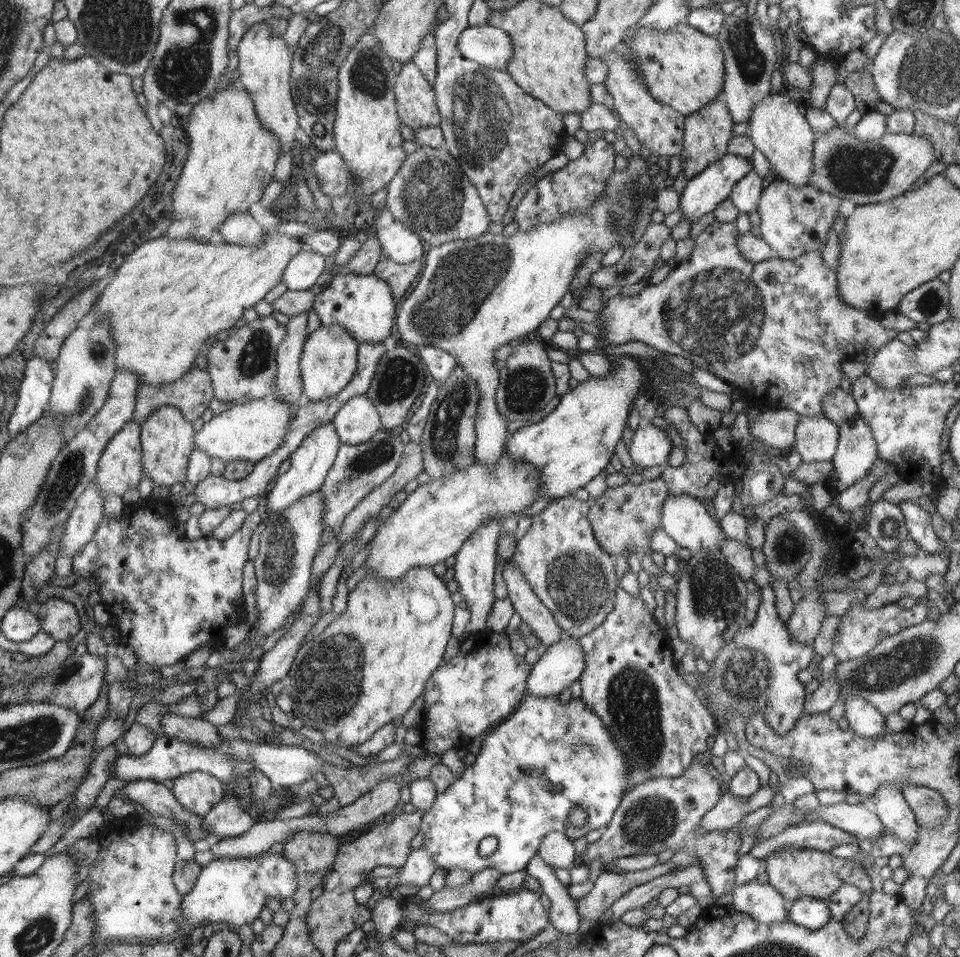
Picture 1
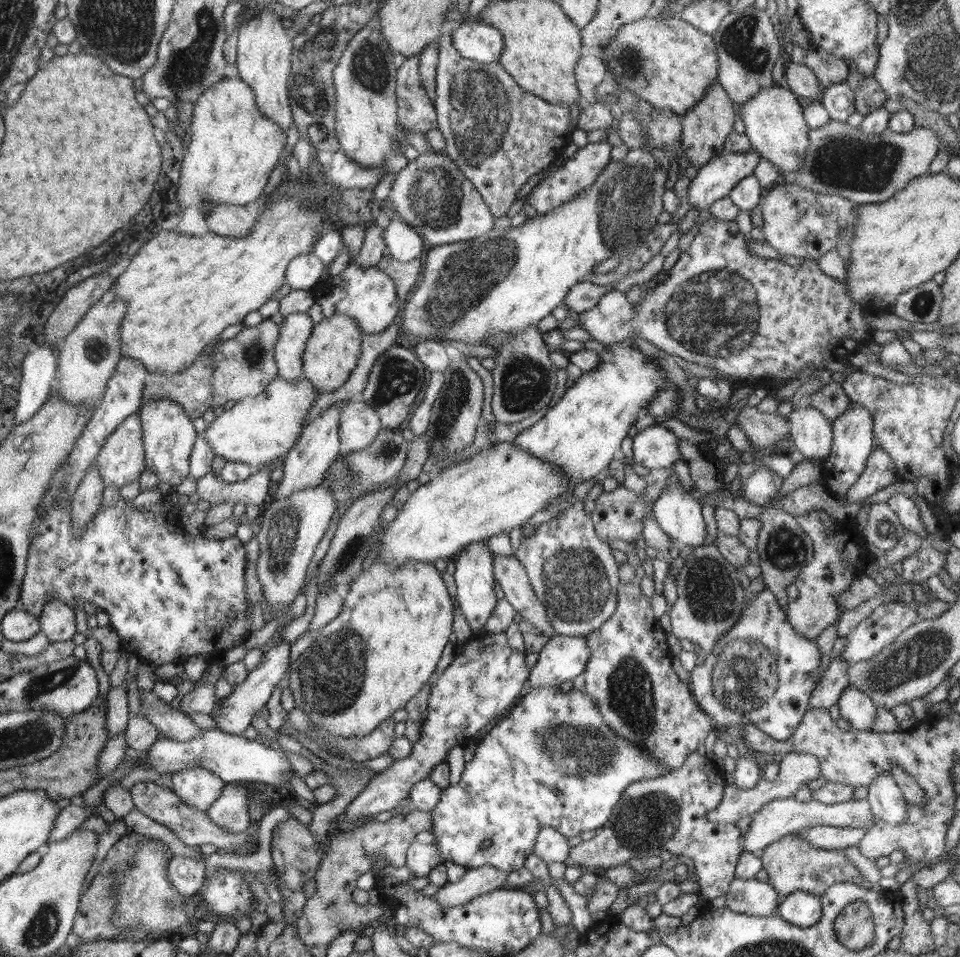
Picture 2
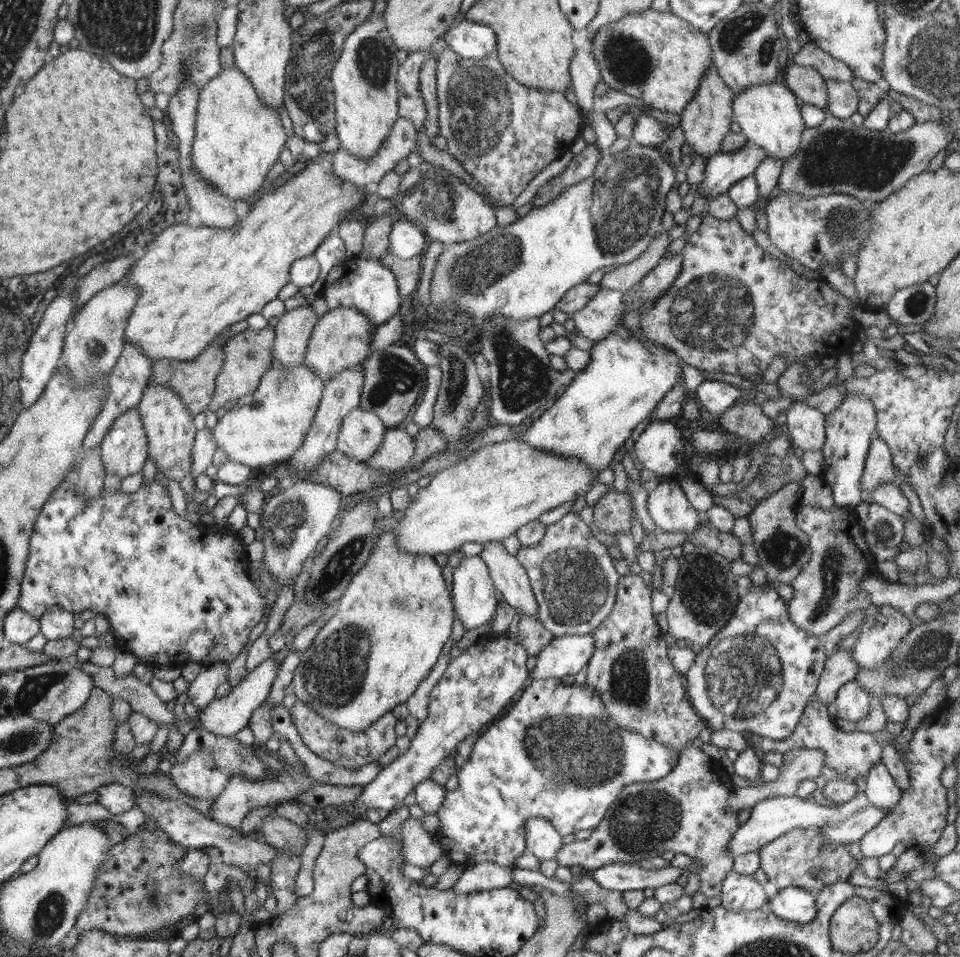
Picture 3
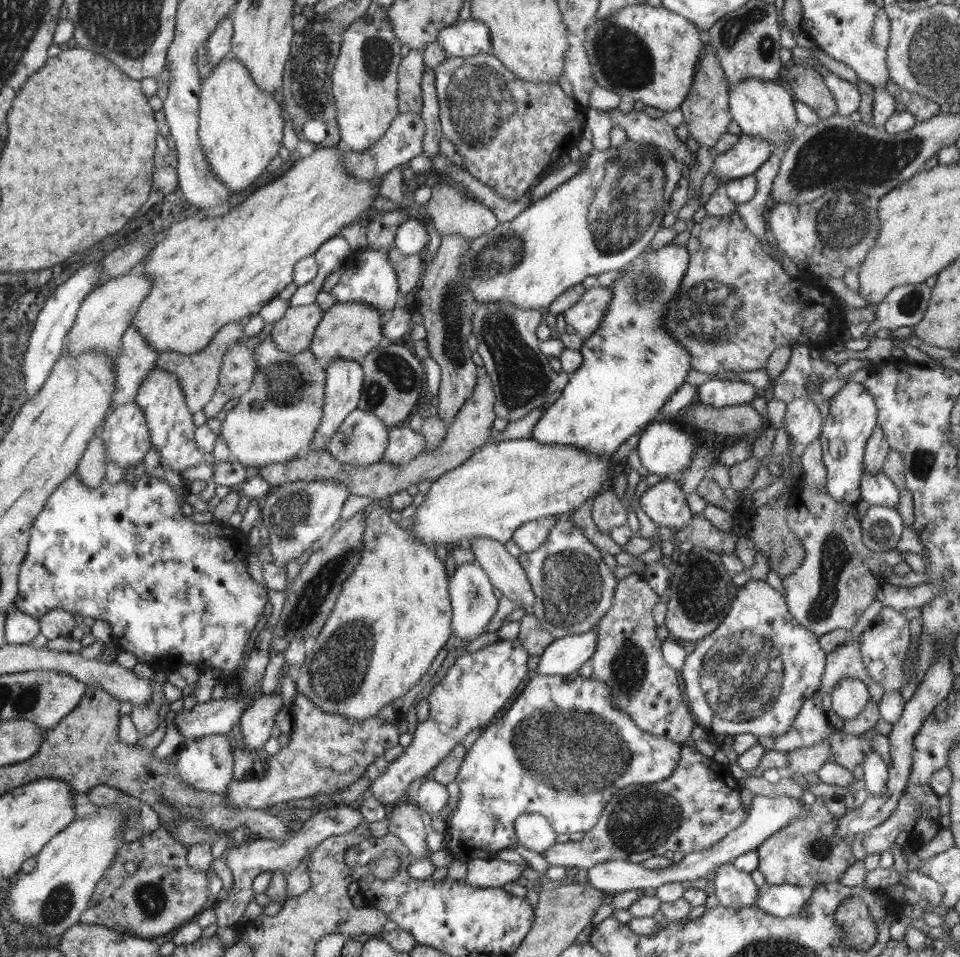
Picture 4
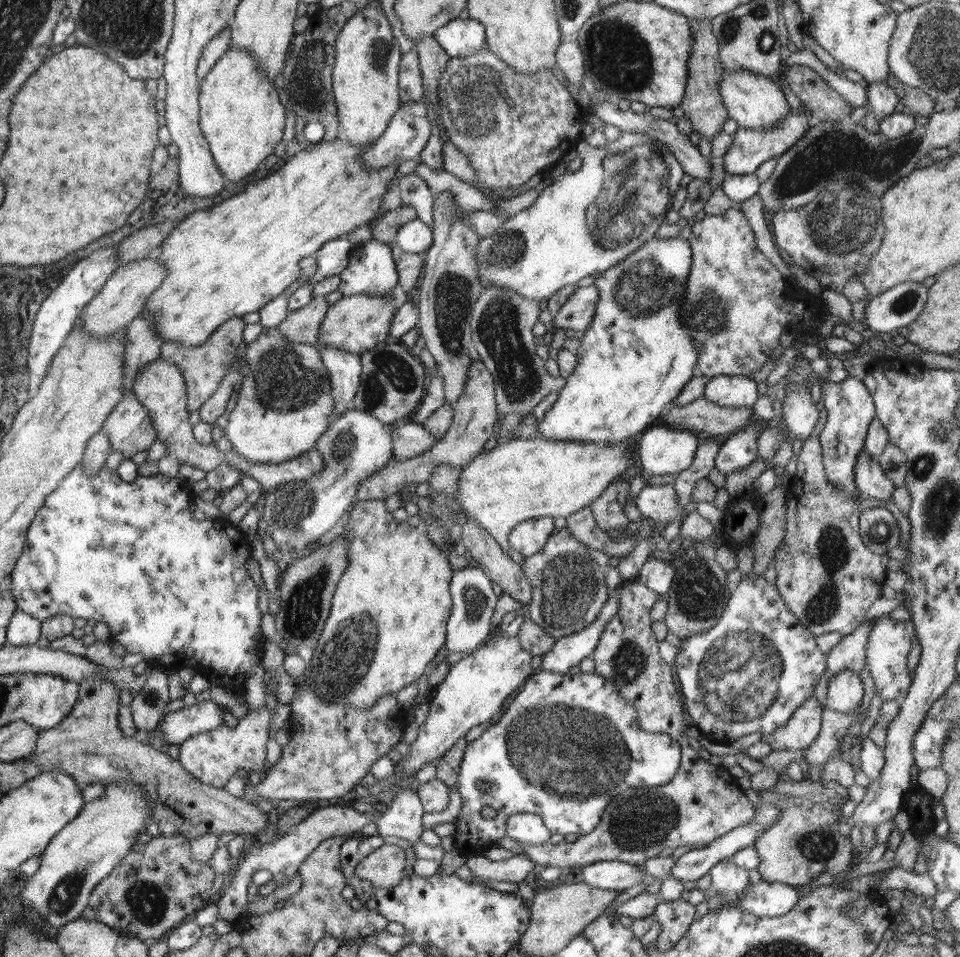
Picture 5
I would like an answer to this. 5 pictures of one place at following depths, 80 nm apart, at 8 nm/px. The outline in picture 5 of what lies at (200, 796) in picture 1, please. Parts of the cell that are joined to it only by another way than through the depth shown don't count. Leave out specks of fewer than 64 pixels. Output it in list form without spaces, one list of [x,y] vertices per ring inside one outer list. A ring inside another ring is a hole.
[[[267,705],[260,707],[258,711],[249,710],[248,714],[241,718],[238,726],[231,730],[228,726],[210,730],[210,732],[200,732],[194,738],[188,738],[180,744],[180,766],[192,774],[196,780],[202,784],[208,784],[218,789],[225,789],[227,783],[239,769],[246,772],[252,770],[264,773],[268,766],[266,743],[270,738],[270,722],[272,714],[267,710]]]

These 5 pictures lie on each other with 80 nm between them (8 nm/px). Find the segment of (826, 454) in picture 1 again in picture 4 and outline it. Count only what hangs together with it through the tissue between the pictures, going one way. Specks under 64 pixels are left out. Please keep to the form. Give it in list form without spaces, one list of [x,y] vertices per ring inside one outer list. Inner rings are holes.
[[[795,398],[792,402],[787,402],[784,429],[790,435],[792,443],[808,446],[810,442],[818,441],[822,420],[818,407],[810,398]]]

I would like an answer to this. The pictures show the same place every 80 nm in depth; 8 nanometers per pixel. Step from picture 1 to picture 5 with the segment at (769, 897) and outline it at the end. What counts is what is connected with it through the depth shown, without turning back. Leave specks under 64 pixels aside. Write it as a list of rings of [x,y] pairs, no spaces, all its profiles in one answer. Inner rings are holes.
[[[720,859],[709,872],[711,888],[724,902],[735,901],[749,887],[748,871],[734,864],[733,859]]]

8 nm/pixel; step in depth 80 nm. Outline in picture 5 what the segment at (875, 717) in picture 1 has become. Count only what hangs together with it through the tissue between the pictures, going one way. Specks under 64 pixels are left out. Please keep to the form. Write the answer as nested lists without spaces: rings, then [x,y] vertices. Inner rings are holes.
[[[844,669],[829,680],[824,709],[837,712],[856,712],[862,704],[864,687],[860,677]]]

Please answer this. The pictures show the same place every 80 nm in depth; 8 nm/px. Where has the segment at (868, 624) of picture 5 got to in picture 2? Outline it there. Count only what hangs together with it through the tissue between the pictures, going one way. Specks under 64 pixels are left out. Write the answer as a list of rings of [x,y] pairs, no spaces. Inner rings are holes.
[[[842,656],[828,661],[827,669],[824,670],[823,676],[812,692],[812,697],[808,700],[808,709],[822,708],[822,710],[828,710],[838,703],[842,691],[849,684],[848,665],[849,662]]]

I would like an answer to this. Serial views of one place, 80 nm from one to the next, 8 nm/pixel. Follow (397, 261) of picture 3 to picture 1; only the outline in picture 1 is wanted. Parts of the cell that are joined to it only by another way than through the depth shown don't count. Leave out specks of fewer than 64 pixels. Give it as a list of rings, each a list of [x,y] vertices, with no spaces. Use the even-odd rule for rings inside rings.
[[[383,257],[372,273],[388,284],[393,300],[398,302],[406,294],[406,290],[412,286],[412,282],[418,278],[422,269],[421,260],[402,265],[388,257]]]

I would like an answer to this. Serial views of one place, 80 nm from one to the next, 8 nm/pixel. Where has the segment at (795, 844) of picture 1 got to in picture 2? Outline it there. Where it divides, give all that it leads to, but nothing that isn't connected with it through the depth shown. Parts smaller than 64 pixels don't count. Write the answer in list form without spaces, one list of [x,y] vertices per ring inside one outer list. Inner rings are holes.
[[[817,825],[793,835],[804,838],[806,842],[810,842],[814,847],[824,848],[824,850],[841,851],[841,849],[858,846],[861,843],[861,839],[866,835],[866,832],[867,830],[862,830],[862,828]]]

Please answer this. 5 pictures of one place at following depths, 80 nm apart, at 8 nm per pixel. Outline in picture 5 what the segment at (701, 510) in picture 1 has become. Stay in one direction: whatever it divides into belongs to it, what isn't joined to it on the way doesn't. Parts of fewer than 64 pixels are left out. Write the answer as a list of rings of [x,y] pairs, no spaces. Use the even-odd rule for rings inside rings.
[[[647,485],[636,496],[636,507],[642,513],[642,516],[647,517],[652,523],[662,523],[664,526],[672,520],[680,519],[682,512],[686,516],[687,510],[678,505],[678,495],[674,490],[673,485]]]

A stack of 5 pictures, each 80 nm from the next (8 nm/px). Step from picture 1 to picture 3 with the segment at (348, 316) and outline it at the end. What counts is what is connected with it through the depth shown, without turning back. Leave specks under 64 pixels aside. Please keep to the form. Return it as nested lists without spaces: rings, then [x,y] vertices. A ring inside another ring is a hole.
[[[359,256],[347,259],[345,265],[345,274],[338,278],[338,281],[330,285],[326,284],[321,291],[320,296],[325,298],[330,309],[344,307],[359,310],[367,316],[375,328],[398,312],[403,300],[399,294],[396,278],[388,267],[384,266],[380,260]]]

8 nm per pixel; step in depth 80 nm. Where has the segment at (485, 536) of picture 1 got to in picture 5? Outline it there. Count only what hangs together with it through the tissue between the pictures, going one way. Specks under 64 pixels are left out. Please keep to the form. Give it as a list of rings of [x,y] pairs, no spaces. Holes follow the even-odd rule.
[[[464,567],[453,571],[449,588],[453,607],[447,622],[447,633],[445,638],[446,648],[449,652],[473,653],[491,633],[492,614],[499,599],[494,593],[492,581],[479,567]]]

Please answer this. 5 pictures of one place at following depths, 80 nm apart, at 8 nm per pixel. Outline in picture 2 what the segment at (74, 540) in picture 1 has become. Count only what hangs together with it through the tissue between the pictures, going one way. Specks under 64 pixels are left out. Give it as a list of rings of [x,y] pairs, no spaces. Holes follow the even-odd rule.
[[[94,462],[89,466],[71,500],[73,533],[77,537],[85,533],[86,525],[91,524],[92,517],[103,504],[104,488],[105,484],[100,476],[97,462]]]

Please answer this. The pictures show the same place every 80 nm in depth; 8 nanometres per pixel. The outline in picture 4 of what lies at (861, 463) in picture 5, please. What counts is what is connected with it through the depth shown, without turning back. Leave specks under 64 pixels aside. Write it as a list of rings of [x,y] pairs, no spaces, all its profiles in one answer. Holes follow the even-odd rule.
[[[863,468],[860,488],[861,500],[868,502],[871,506],[884,506],[897,510],[900,504],[900,489],[884,473],[864,473]]]

